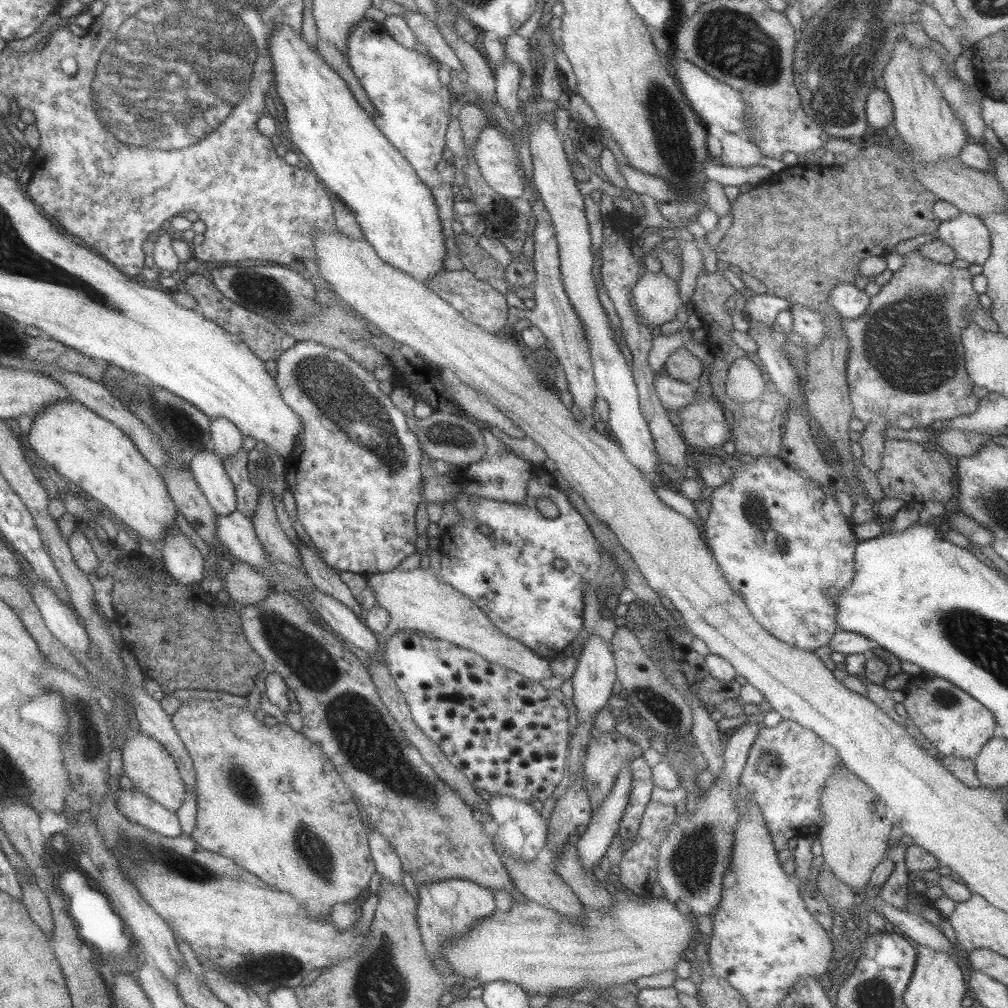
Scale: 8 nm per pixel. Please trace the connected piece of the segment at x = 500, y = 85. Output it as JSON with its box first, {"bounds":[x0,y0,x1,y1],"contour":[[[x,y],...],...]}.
{"bounds":[492,57,522,120],"contour":[[[503,57],[497,65],[492,65],[495,80],[496,102],[504,110],[507,118],[511,120],[515,111],[521,112],[517,100],[517,86],[522,78],[520,66]]]}

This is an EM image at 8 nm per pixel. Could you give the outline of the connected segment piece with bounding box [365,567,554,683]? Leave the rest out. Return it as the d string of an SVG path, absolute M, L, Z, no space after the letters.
M395 568L366 575L365 583L373 589L375 604L389 613L387 632L391 634L409 628L420 634L451 642L455 646L476 652L489 662L513 670L535 683L554 676L549 665L550 659L539 656L522 642L503 634L470 598L447 583L441 582L429 569Z

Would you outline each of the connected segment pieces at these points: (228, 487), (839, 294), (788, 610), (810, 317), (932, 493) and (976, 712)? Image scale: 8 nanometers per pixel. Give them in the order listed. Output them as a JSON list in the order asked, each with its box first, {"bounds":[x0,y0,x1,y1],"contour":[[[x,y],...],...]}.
[{"bounds":[188,450,236,516],"contour":[[[197,450],[188,462],[193,481],[206,496],[213,512],[227,516],[236,510],[236,494],[222,462],[212,451]]]},{"bounds":[827,283,869,318],"contour":[[[841,283],[827,292],[827,304],[831,305],[840,317],[857,318],[869,304],[869,296],[853,284]]]},{"bounds":[700,456,859,651],"contour":[[[757,456],[753,463],[745,463],[733,469],[734,478],[725,485],[713,488],[710,497],[710,509],[703,525],[700,526],[702,536],[706,545],[710,548],[715,562],[719,565],[727,584],[742,598],[745,606],[749,609],[753,618],[769,633],[781,642],[799,648],[801,650],[813,651],[819,646],[825,646],[829,638],[838,630],[835,625],[835,601],[837,594],[851,584],[851,578],[855,576],[855,563],[853,563],[854,548],[859,539],[852,531],[849,520],[841,513],[837,501],[826,493],[823,493],[818,484],[810,480],[804,480],[791,469],[791,466],[779,456]]]},{"bounds":[791,306,824,349],"contour":[[[791,306],[791,331],[803,338],[805,349],[818,346],[824,340],[823,316],[807,306]]]},{"bounds":[876,438,953,503],"contour":[[[897,438],[884,439],[881,465],[876,478],[883,491],[884,498],[911,499],[923,503],[924,500],[936,500],[946,503],[953,496],[953,468],[949,460],[936,450],[924,450],[921,443]]]},{"bounds":[901,675,998,760],"contour":[[[922,675],[913,677],[901,691],[905,695],[902,706],[908,717],[941,755],[974,760],[981,748],[998,733],[991,712],[951,682]]]}]

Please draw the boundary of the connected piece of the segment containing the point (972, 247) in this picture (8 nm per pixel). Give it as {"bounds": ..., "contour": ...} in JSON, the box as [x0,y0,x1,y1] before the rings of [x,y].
{"bounds":[937,213,990,266],"contour":[[[960,213],[956,218],[941,221],[937,239],[956,253],[956,258],[982,266],[990,256],[990,235],[977,216]]]}

